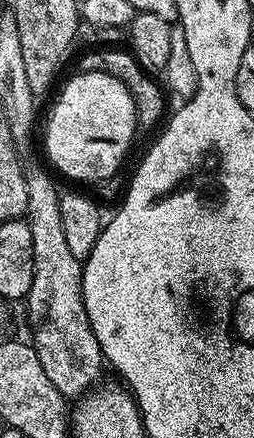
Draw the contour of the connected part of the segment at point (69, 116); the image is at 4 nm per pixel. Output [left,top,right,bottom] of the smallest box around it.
[44,70,138,180]

